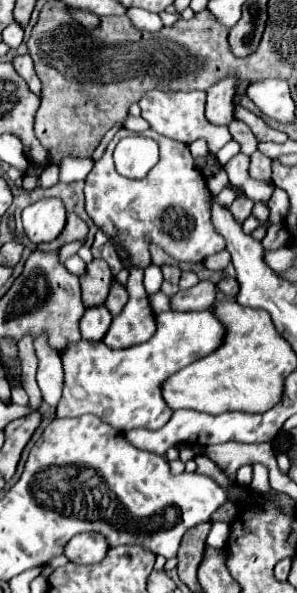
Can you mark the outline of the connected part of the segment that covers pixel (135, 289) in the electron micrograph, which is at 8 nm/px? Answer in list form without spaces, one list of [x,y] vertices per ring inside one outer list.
[[[125,269],[129,271],[129,281],[125,285],[129,291],[129,301],[121,315],[113,317],[109,333],[103,337],[103,343],[111,349],[127,349],[145,343],[155,333],[155,313],[143,289],[143,269]]]

